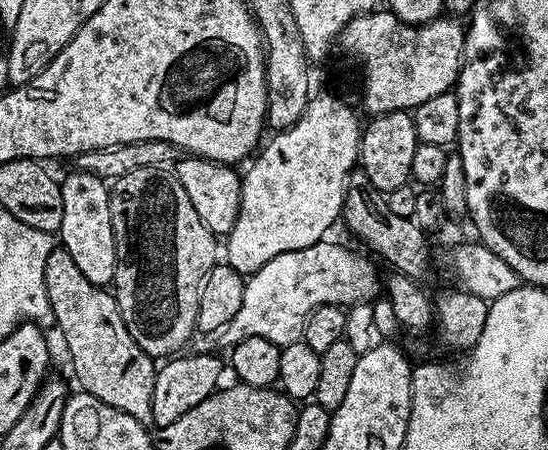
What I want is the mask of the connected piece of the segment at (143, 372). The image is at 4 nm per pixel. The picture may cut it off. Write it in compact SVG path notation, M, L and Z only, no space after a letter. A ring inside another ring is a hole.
M62 246L53 247L46 258L43 277L46 278L52 320L68 348L79 389L130 414L147 428L153 427L153 394L158 366L155 359L130 337L115 295L90 282Z

